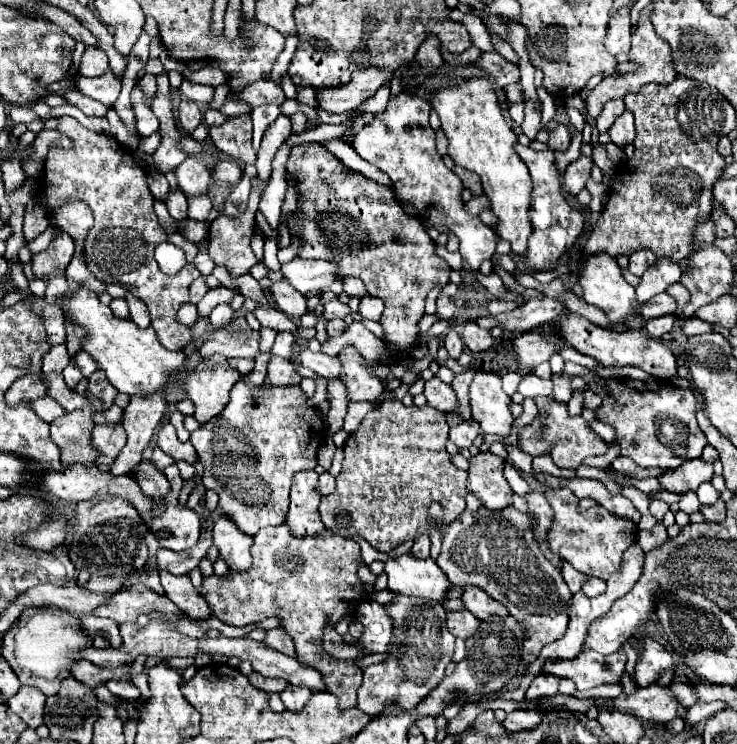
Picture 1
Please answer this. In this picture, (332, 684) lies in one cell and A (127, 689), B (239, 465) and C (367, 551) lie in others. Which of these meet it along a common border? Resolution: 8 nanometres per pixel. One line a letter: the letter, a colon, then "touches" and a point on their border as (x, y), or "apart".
A: apart
B: touches (268, 526)
C: touches (360, 548)

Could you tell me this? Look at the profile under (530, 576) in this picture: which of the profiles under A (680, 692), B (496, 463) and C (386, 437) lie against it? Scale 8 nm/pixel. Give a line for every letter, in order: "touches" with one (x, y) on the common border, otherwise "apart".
A: apart
B: touches (495, 509)
C: touches (456, 517)

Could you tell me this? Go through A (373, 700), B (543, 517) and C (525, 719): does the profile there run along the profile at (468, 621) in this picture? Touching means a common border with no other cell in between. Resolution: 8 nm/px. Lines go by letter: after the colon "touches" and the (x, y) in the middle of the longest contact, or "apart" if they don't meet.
A: touches (447, 626)
B: apart
C: apart

